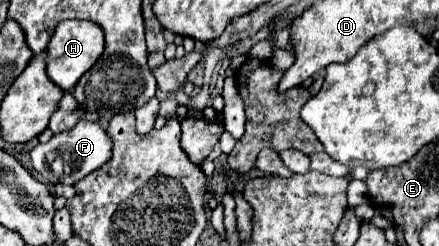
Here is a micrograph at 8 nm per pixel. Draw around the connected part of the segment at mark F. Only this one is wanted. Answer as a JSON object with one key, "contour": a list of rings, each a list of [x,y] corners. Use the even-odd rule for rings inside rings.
{"contour":[[[81,120],[81,124],[75,124],[71,130],[53,134],[53,138],[49,142],[37,144],[31,150],[33,168],[43,178],[47,178],[51,184],[57,184],[57,182],[61,182],[61,184],[75,184],[77,180],[85,178],[89,172],[101,168],[109,158],[111,158],[111,140],[109,140],[107,132],[99,124],[87,122],[87,120]],[[55,162],[61,162],[59,170],[53,168]]]}

